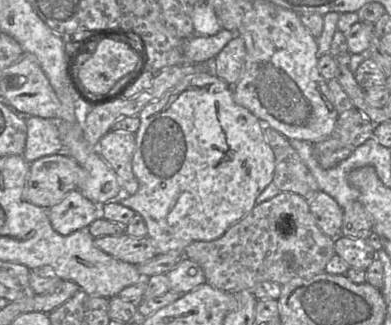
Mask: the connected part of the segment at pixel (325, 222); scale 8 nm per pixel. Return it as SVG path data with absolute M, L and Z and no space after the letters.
M319 190L309 200L310 211L320 230L330 238L341 236L344 210L327 193Z

